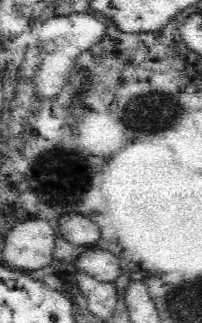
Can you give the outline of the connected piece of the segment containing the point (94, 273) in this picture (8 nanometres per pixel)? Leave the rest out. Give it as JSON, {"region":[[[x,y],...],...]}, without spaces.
{"region":[[[92,249],[78,259],[78,269],[85,271],[96,281],[113,283],[120,277],[120,261],[102,249]]]}

